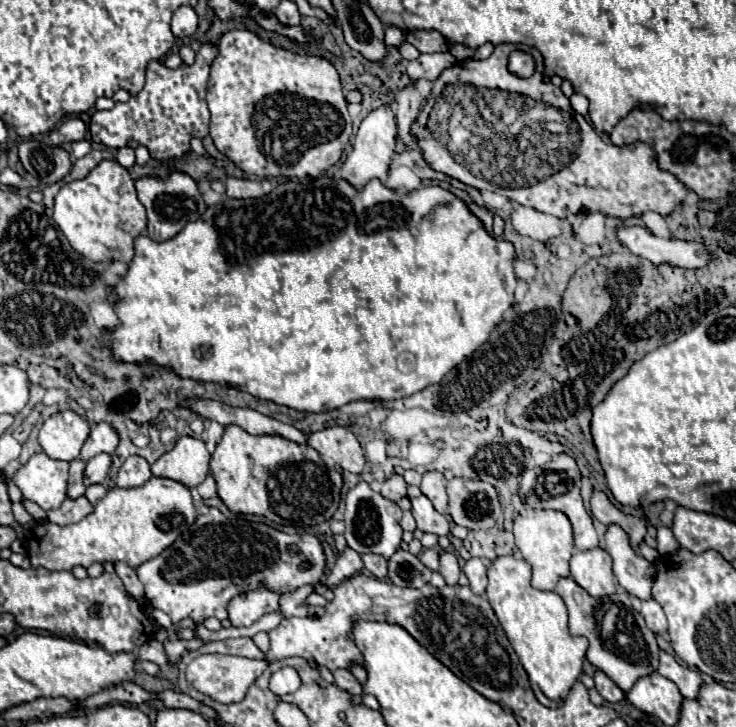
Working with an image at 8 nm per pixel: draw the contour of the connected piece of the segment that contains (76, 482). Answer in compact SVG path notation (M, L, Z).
M79 460L71 462L71 470L69 470L69 484L67 484L67 494L69 498L81 498L85 494L85 486L83 486L83 470L85 464Z

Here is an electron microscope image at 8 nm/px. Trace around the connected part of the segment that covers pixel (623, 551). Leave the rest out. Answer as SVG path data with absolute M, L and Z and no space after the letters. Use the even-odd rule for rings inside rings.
M611 526L605 532L607 552L613 558L613 572L619 584L641 600L651 598L651 584L655 580L655 566L643 556L635 554L629 546L627 534L619 526Z

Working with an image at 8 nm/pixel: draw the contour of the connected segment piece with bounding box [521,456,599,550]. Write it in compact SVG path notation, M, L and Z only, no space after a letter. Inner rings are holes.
M567 456L567 468L533 468L523 472L523 480L521 480L521 494L525 494L527 504L531 508L541 508L541 510L559 510L563 512L571 526L573 526L573 534L575 534L575 548L577 550L591 550L599 546L599 536L593 528L591 516L585 512L581 494L579 494L579 486L581 486L581 474L579 468L575 464L575 460L571 456Z

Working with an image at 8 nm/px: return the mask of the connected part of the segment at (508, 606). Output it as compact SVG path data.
M501 556L491 562L491 566L487 568L487 576L489 604L493 606L529 680L535 682L549 700L563 702L573 684L583 674L587 640L569 632L567 608L561 596L555 592L543 592L533 588L531 566L523 558Z

